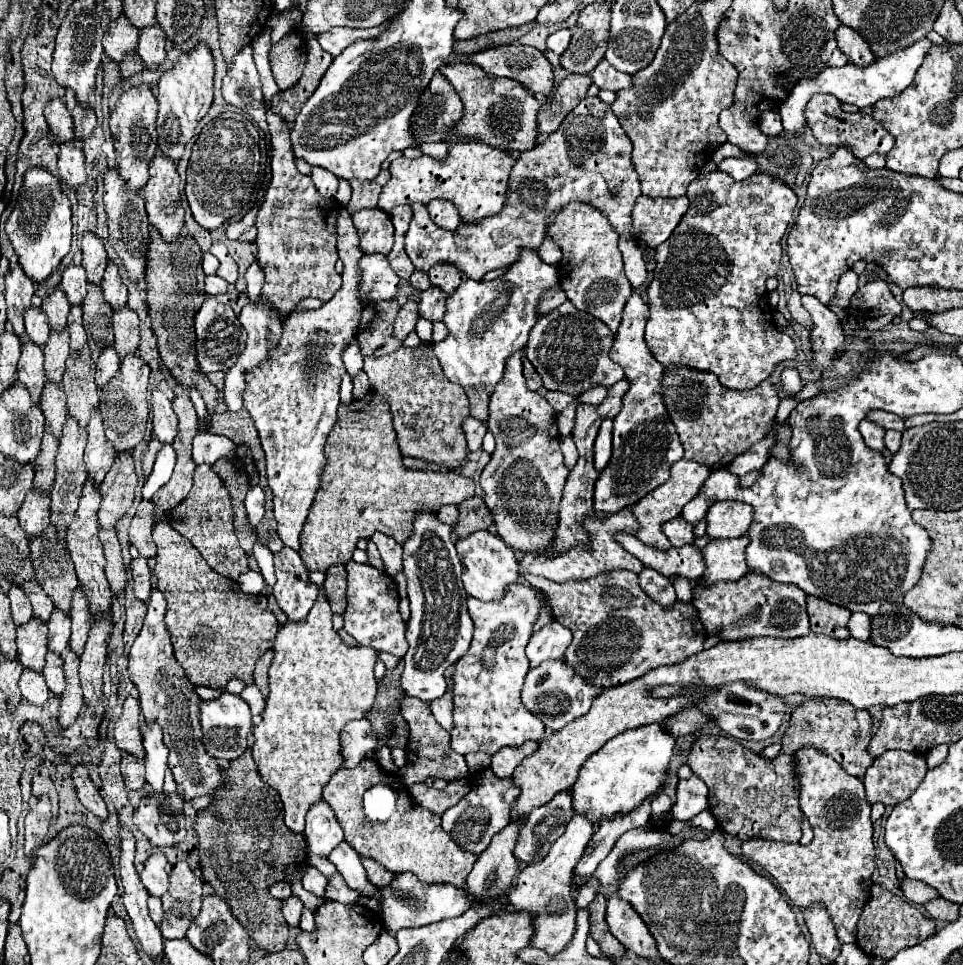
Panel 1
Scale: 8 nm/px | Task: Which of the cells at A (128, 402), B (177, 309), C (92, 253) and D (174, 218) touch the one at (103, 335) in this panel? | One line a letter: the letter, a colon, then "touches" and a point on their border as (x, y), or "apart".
A: apart
B: apart
C: touches (94, 283)
D: apart

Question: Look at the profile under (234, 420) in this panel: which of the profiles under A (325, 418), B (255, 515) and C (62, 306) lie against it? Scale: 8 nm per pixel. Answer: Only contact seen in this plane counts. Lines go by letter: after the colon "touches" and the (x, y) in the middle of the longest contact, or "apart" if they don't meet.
A: touches (264, 457)
B: touches (263, 497)
C: apart

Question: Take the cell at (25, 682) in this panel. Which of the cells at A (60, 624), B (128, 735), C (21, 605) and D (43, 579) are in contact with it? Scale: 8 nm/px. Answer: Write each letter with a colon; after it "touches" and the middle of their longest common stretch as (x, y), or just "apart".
A: apart
B: apart
C: apart
D: apart

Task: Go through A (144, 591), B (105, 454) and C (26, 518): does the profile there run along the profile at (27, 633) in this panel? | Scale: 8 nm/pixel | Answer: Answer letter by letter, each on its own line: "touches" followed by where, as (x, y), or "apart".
A: apart
B: apart
C: apart

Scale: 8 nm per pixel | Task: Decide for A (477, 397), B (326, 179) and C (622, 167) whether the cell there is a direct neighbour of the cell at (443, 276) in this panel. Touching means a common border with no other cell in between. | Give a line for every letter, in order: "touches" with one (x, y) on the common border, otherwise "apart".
A: apart
B: apart
C: touches (452, 264)

